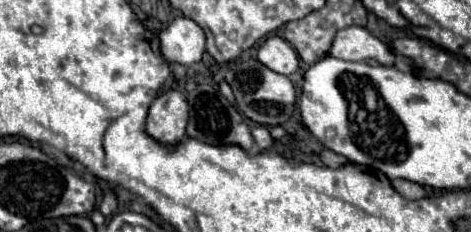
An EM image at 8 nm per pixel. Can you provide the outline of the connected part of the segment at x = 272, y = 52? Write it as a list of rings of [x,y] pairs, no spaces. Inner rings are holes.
[[[271,36],[265,40],[263,48],[257,52],[257,60],[265,64],[269,70],[289,76],[299,68],[299,58],[297,52],[291,48],[289,42],[285,42],[279,36]]]

